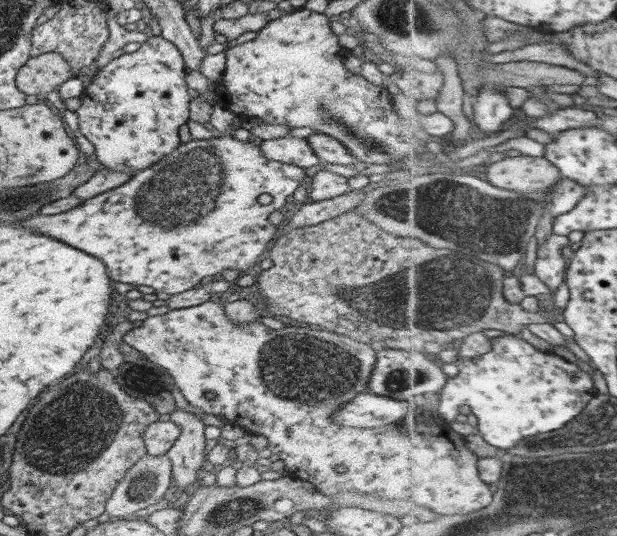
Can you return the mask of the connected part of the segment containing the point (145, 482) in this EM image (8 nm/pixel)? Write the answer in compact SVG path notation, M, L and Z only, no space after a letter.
M146 452L136 462L136 465L126 472L124 479L118 483L112 496L107 500L105 513L112 520L124 519L124 517L134 514L137 510L157 502L165 494L166 488L170 486L172 480L169 456L152 456Z

